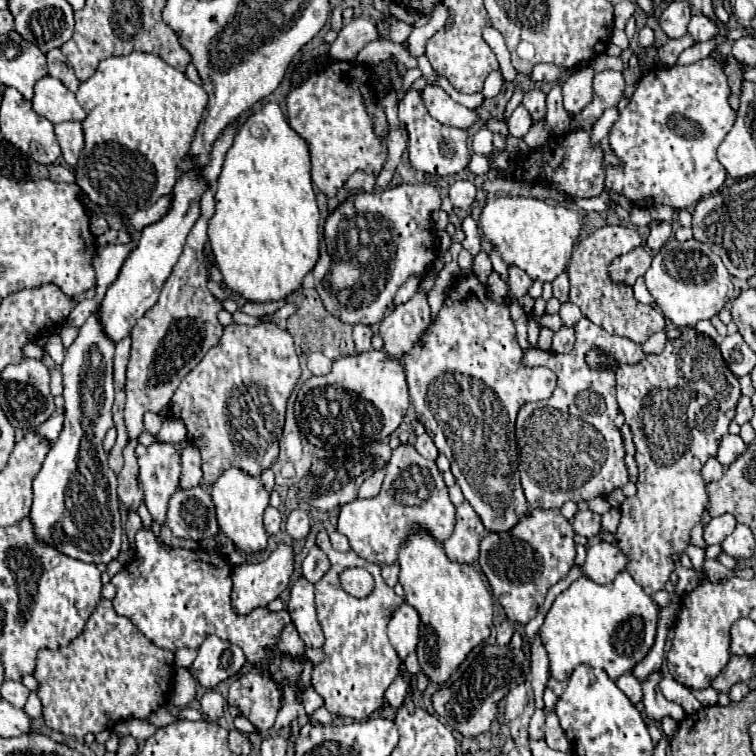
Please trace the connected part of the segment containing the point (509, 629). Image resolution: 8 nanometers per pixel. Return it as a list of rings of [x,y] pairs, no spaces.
[[[504,619],[502,623],[500,623],[500,627],[496,629],[496,641],[498,641],[498,645],[506,645],[506,643],[510,643],[510,639],[512,639],[512,633],[514,633],[514,627],[512,627],[512,623],[508,621],[508,619]]]

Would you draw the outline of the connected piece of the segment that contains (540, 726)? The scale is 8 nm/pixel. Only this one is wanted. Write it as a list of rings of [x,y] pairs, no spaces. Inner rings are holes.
[[[536,709],[532,719],[530,719],[530,737],[532,739],[542,739],[544,737],[544,719],[546,719],[544,709]]]

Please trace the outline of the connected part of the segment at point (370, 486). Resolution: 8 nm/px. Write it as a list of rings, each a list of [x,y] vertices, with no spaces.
[[[384,469],[372,473],[372,475],[362,483],[362,487],[360,487],[360,491],[358,491],[358,497],[360,497],[360,499],[370,499],[370,497],[378,495],[378,491],[380,491],[380,487],[382,487],[382,481],[384,481]]]

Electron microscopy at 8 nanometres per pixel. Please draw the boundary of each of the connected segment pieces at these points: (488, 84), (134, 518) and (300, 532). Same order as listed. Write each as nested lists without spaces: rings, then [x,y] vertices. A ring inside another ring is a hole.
[[[500,69],[492,71],[492,73],[486,77],[486,81],[484,81],[484,89],[482,89],[484,97],[494,97],[494,95],[498,95],[498,91],[502,89],[502,83],[504,83],[502,71],[500,71]]]
[[[130,511],[128,513],[128,521],[126,521],[126,533],[128,533],[128,539],[130,539],[130,545],[134,545],[134,535],[136,531],[142,527],[142,519],[138,517],[136,511]]]
[[[294,509],[288,519],[286,519],[286,531],[290,533],[290,537],[294,539],[302,539],[308,535],[310,531],[310,517],[306,511],[302,509]]]

